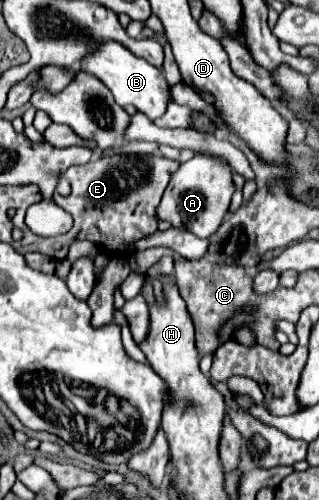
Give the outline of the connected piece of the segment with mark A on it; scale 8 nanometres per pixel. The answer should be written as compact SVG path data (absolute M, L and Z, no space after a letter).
M202 152L194 154L194 158L180 164L176 174L172 174L172 182L168 182L158 206L158 218L170 222L174 228L188 230L198 238L208 238L220 228L222 218L228 212L232 194L236 192L232 176L232 166L222 156Z

